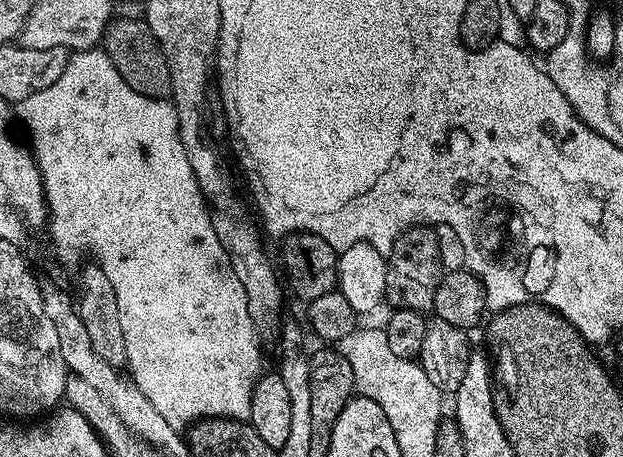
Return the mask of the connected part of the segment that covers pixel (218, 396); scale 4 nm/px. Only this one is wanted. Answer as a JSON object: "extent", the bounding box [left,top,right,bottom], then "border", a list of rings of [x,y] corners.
{"extent":[19,47,263,430],"border":[[[95,47],[88,48],[85,52],[72,53],[63,74],[49,88],[39,90],[22,101],[19,110],[21,120],[29,131],[27,144],[43,182],[47,229],[49,228],[49,236],[53,239],[53,248],[61,260],[77,260],[84,252],[90,252],[94,256],[90,257],[97,267],[103,270],[103,274],[107,274],[107,278],[111,278],[111,286],[115,286],[115,302],[119,302],[119,322],[123,322],[123,342],[127,342],[127,372],[135,386],[143,390],[147,402],[151,402],[151,406],[159,410],[160,416],[179,430],[188,429],[197,421],[210,418],[248,421],[253,401],[253,385],[263,372],[263,340],[258,336],[257,327],[251,318],[243,282],[239,282],[239,274],[235,274],[227,250],[223,242],[219,242],[219,234],[215,234],[211,208],[205,205],[207,197],[195,178],[195,170],[191,170],[191,162],[187,162],[185,147],[177,129],[177,113],[173,111],[172,103],[131,90],[131,86],[121,77],[109,55],[100,47]]]}

